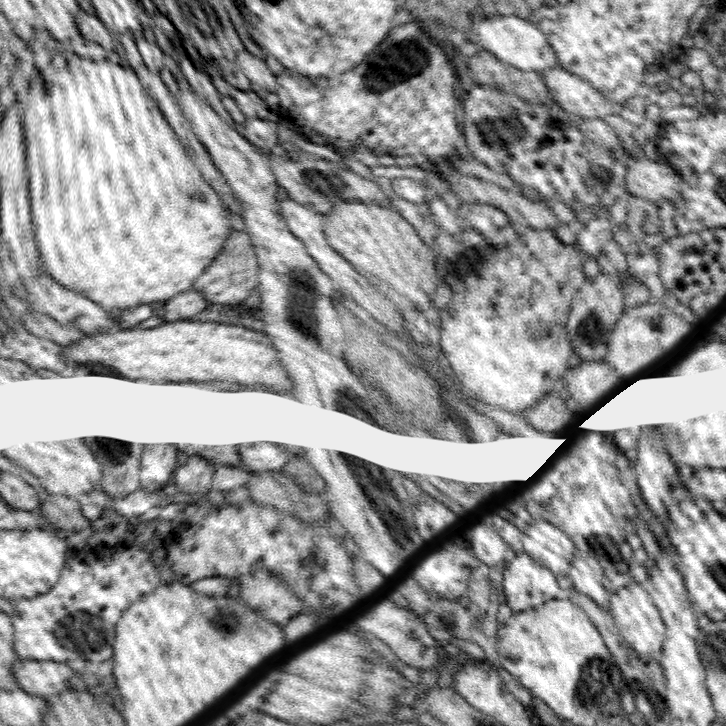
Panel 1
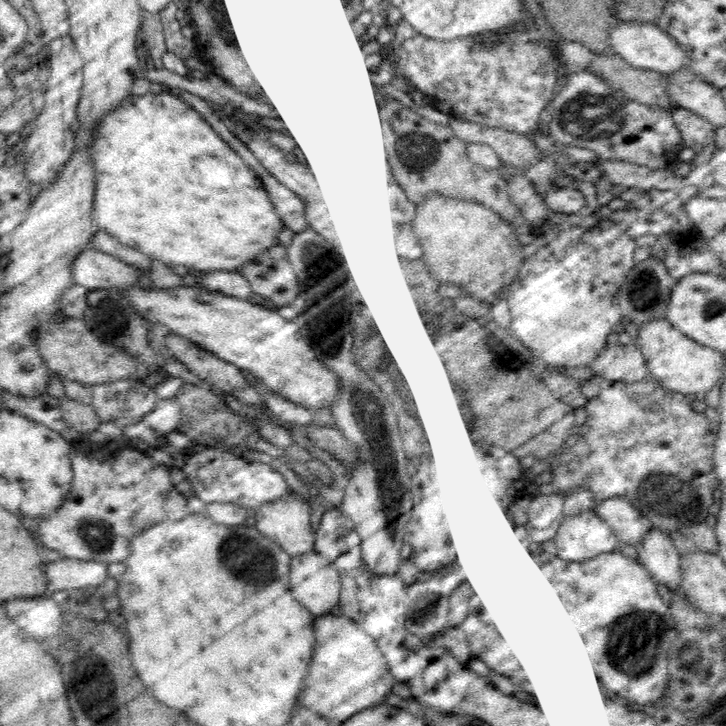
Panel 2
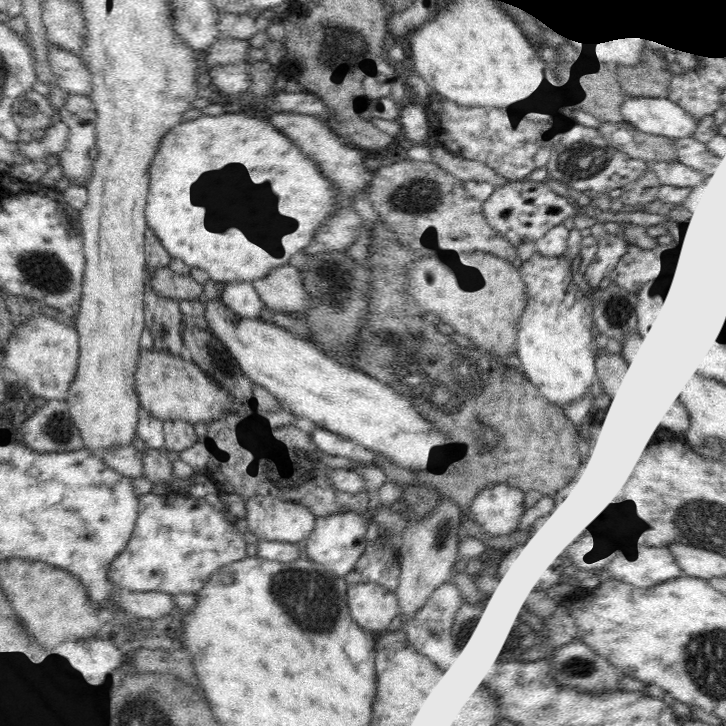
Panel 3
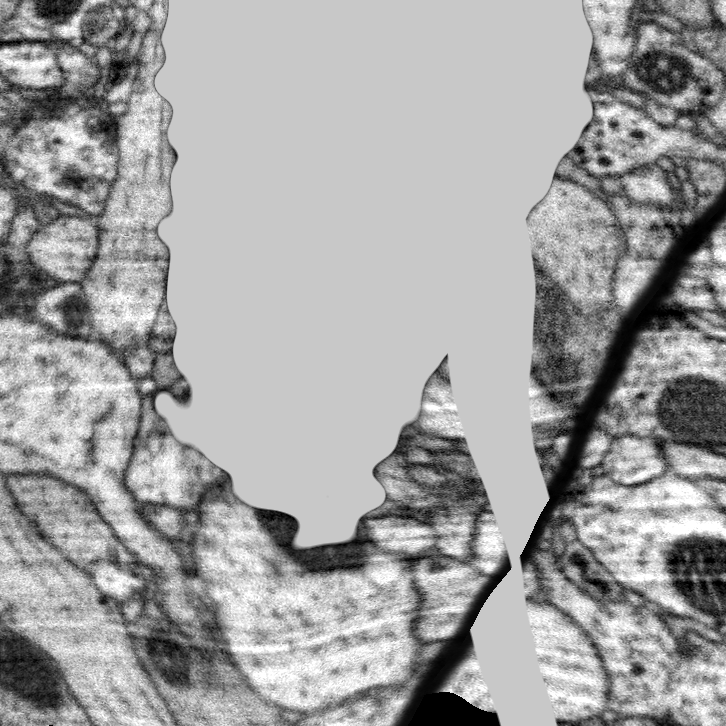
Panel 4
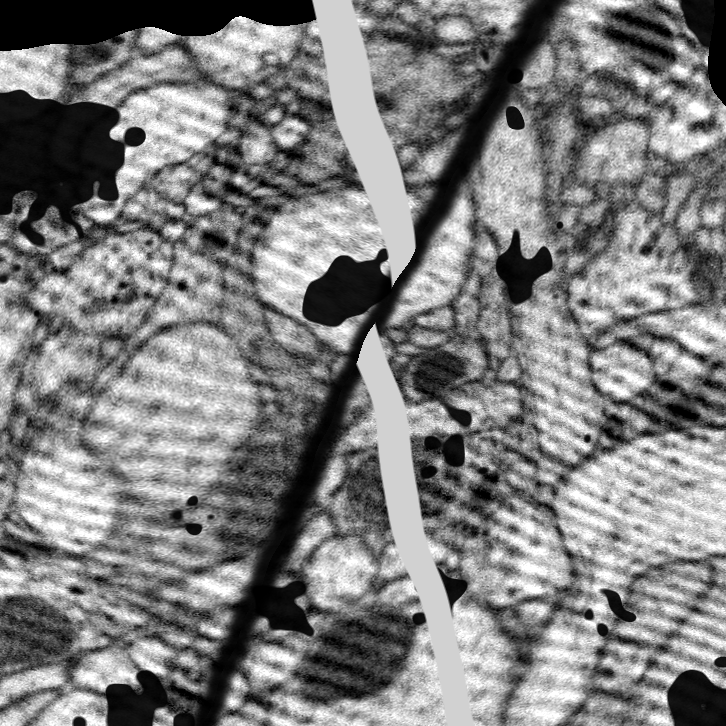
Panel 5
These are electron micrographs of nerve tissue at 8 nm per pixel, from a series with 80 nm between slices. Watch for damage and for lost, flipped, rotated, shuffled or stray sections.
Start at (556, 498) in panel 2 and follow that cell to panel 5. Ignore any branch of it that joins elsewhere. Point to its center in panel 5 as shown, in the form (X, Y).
(154, 657)

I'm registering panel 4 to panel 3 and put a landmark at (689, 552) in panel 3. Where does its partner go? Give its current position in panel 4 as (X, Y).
(675, 441)

